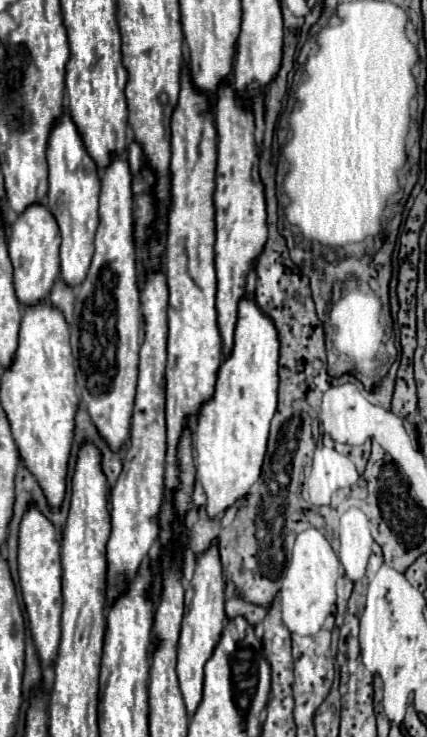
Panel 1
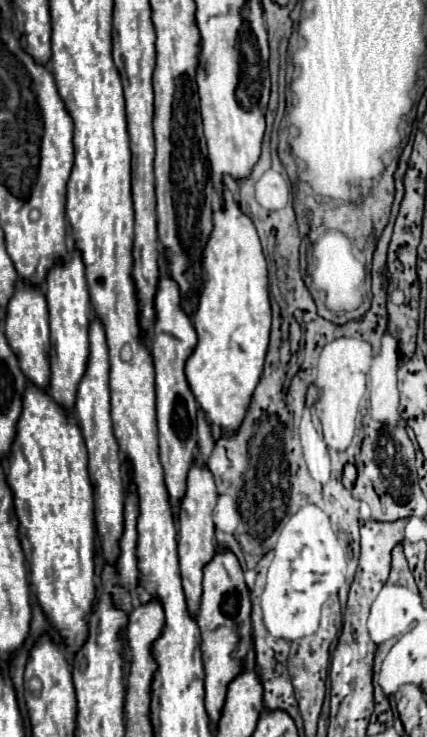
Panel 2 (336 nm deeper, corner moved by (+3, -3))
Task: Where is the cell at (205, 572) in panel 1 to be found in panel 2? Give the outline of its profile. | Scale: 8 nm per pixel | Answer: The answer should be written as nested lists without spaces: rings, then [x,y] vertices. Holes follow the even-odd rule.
[[[198,460],[192,462],[186,480],[186,494],[178,504],[178,558],[180,558],[180,574],[184,582],[184,590],[188,596],[188,606],[192,612],[198,612],[200,588],[202,588],[202,568],[208,564],[216,552],[216,538],[214,538],[214,520],[212,508],[216,506],[218,492],[214,486],[212,472],[208,466],[200,464]]]

